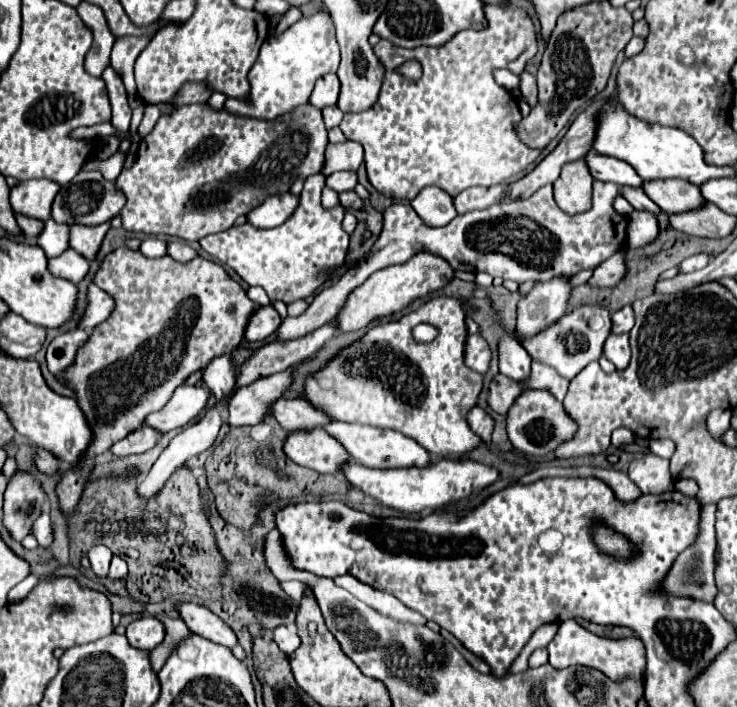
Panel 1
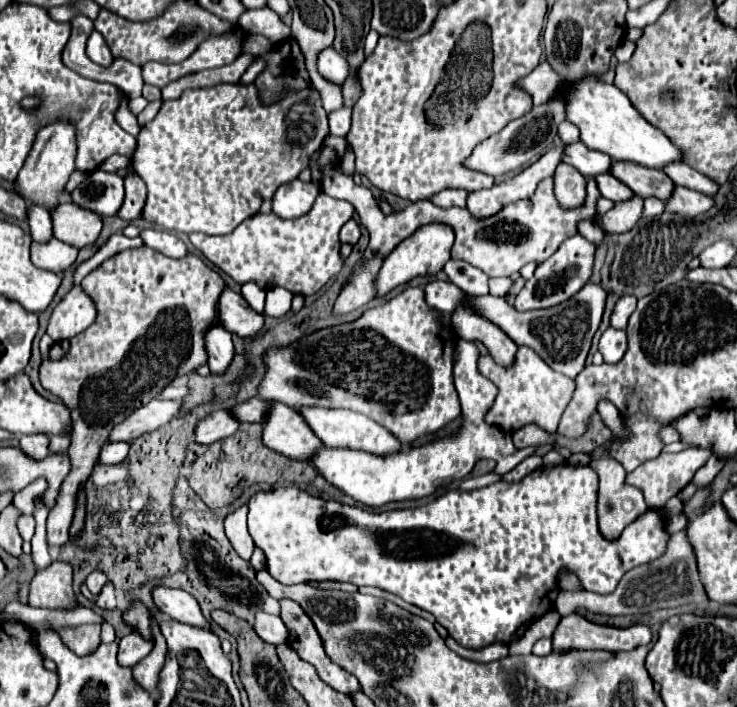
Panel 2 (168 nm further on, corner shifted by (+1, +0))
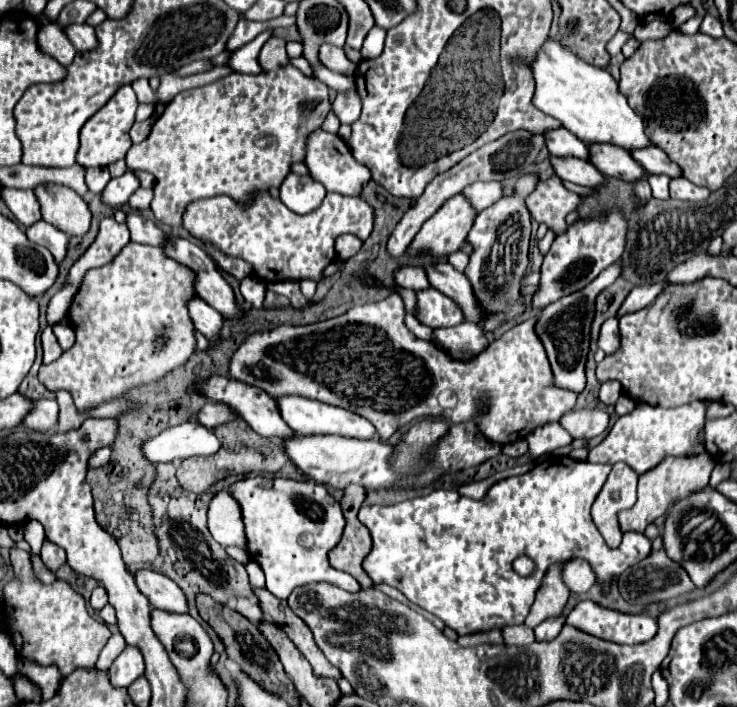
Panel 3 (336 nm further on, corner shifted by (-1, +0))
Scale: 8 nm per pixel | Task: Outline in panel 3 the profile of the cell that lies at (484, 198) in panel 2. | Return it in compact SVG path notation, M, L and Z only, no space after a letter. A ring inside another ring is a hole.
M528 172L528 174L522 174L518 178L518 182L514 184L514 190L510 196L502 196L496 204L484 208L482 212L478 212L478 216L474 218L474 224L472 224L472 230L468 232L468 242L474 246L474 252L470 256L470 264L466 268L466 276L470 278L472 282L472 288L474 288L474 294L476 298L480 300L482 308L486 308L490 312L490 316L482 322L482 328L484 330L494 330L498 328L504 320L508 318L514 318L518 314L524 312L524 306L520 302L520 278L526 274L526 268L528 268L528 244L530 244L530 212L526 208L526 198L532 194L532 190L536 188L540 180L540 174L538 172Z

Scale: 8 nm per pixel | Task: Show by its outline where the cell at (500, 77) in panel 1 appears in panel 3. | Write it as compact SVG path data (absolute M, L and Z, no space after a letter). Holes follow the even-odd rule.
M546 40L532 64L532 72L536 80L534 106L560 120L566 130L586 144L616 144L628 152L652 146L644 132L642 118L628 106L626 96L618 90L618 82L604 68L596 68L580 60L558 40Z

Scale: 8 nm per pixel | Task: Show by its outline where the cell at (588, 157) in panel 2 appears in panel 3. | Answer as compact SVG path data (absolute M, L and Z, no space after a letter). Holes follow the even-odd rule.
M566 128L560 130L548 130L546 134L546 144L548 144L548 152L552 156L558 158L580 158L580 160L590 160L590 152L588 152L588 144L584 144L582 140L578 140L576 136L572 136L572 132L568 132Z

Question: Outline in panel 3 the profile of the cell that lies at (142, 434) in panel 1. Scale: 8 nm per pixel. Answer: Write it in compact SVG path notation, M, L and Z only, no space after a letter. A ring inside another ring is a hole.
M102 448L102 450L96 450L94 456L90 458L90 466L96 468L96 466L104 466L108 464L108 460L112 458L112 448Z

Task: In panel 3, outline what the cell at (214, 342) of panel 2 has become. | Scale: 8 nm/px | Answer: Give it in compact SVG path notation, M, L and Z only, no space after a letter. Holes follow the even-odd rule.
M198 296L188 302L188 310L194 320L196 330L202 332L210 344L218 344L220 342L220 328L224 322L222 316L212 306L208 306L204 300L200 300Z

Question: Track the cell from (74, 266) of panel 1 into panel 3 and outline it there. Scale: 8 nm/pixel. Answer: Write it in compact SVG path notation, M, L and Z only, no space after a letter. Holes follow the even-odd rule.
M44 220L36 222L34 226L30 226L30 228L26 230L26 236L28 236L28 240L32 240L34 244L40 244L40 246L48 248L58 264L60 264L60 262L66 258L66 254L68 254L70 238L68 238L64 232L56 230L52 224L44 222Z

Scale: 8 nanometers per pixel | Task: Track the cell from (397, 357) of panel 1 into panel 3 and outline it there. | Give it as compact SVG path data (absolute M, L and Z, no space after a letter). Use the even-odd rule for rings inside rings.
M398 292L386 300L354 306L346 314L308 324L308 326L278 326L270 332L252 334L234 352L230 360L230 376L250 386L258 386L272 398L280 396L304 396L310 400L320 400L332 406L346 408L368 418L382 440L388 440L400 426L410 424L416 418L444 418L450 424L466 422L476 418L478 429L488 440L498 444L510 444L522 440L538 426L548 422L558 422L576 404L578 394L566 388L556 388L552 384L552 370L544 352L542 342L534 334L534 318L512 326L500 338L496 338L478 358L460 362L452 358L444 348L432 340L416 338L404 324L404 302ZM480 402L488 405L488 414L478 416Z

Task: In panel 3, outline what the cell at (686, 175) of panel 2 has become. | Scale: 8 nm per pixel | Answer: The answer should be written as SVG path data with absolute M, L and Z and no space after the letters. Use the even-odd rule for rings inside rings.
M648 146L648 148L640 148L632 152L632 158L648 172L648 174L664 174L670 178L680 178L680 166L676 166L668 154L658 148L658 146Z

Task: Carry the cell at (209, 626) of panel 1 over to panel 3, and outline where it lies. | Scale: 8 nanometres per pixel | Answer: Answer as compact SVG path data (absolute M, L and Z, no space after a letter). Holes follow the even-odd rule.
M140 570L136 572L136 584L154 608L168 612L188 612L188 600L184 592L180 592L180 586L168 576L152 570Z

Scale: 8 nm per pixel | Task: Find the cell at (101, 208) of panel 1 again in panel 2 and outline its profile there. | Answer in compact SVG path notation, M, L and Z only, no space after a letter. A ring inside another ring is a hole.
M96 170L82 188L76 188L76 192L70 194L70 200L100 216L114 216L124 202L124 178Z

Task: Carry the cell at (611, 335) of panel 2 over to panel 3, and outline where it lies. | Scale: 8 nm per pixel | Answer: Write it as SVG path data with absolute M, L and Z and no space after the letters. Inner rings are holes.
M608 318L608 320L602 324L598 346L600 346L600 348L606 352L606 354L612 354L612 352L616 352L616 348L620 348L618 318Z

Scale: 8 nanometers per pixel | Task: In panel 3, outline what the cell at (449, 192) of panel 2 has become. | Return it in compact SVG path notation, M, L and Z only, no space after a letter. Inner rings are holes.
M476 182L464 188L462 196L472 204L476 212L480 212L488 208L488 204L494 204L498 198L502 198L502 186L500 182Z

